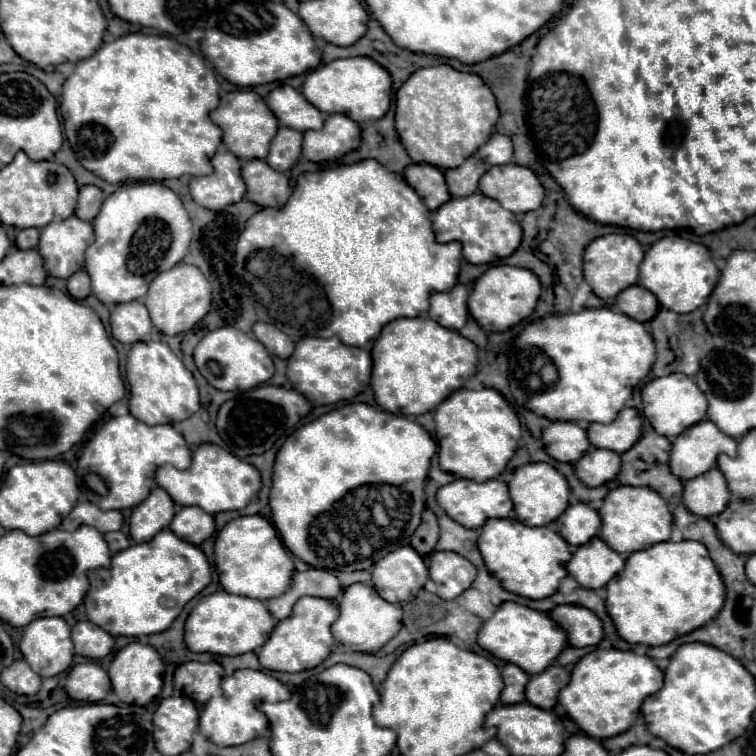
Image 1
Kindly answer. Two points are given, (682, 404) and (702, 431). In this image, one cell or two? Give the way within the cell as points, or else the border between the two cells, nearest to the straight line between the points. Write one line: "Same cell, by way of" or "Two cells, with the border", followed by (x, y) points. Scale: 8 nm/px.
Two cells, with the border (672, 440), (681, 434), (682, 431), (706, 419)

